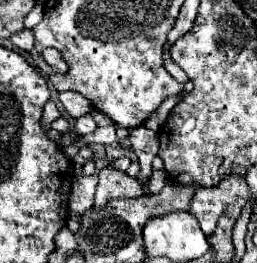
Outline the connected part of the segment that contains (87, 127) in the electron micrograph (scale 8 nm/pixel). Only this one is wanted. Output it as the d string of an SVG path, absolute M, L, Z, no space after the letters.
M84 115L84 117L76 119L76 125L74 125L72 133L76 133L76 135L88 135L88 133L92 133L96 127L98 127L98 125L96 125L96 121L92 119L92 115Z

